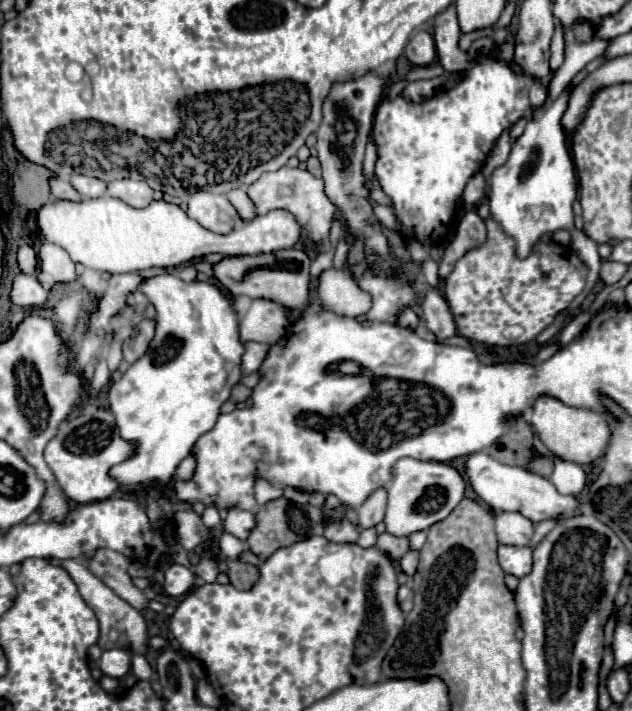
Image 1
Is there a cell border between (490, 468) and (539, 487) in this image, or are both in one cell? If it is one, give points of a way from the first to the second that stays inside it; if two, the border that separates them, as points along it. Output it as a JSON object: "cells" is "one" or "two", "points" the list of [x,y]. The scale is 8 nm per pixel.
{"cells":"one","points":[[516,476]]}

